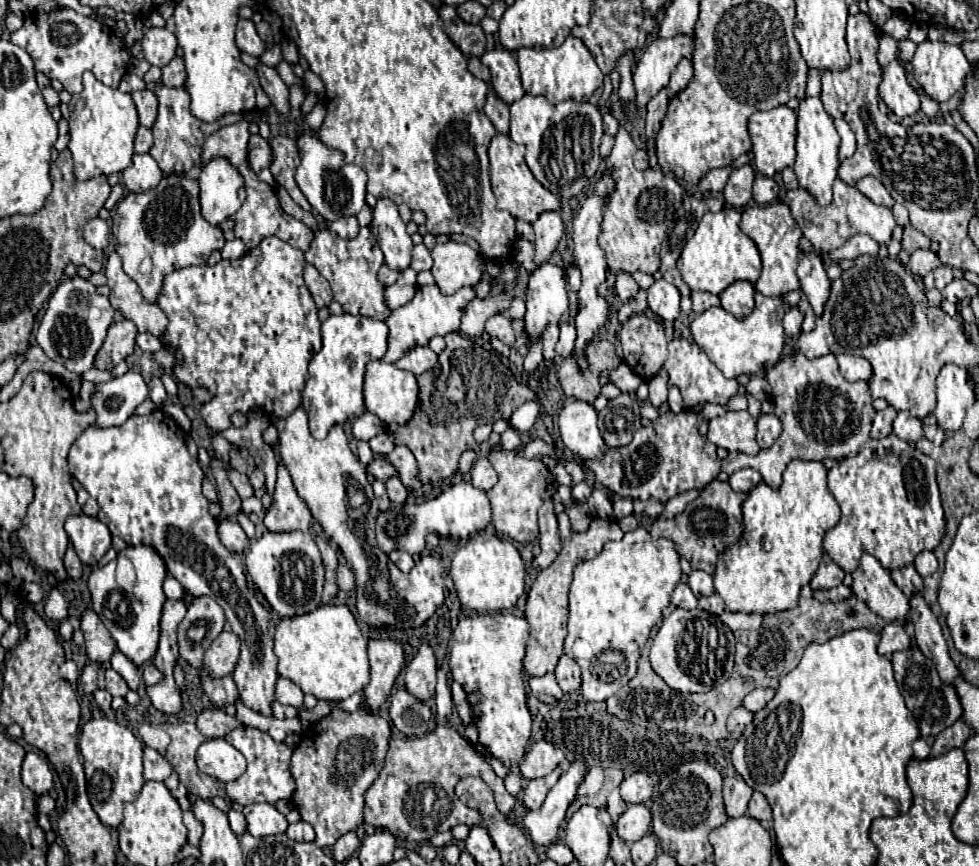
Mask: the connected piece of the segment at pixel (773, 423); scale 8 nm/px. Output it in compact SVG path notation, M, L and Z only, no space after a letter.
M761 415L757 419L757 443L761 449L769 449L781 435L781 421L775 415Z

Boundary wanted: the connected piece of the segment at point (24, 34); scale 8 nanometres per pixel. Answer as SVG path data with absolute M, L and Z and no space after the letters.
M57 7L49 13L33 13L25 17L23 27L11 33L11 43L25 49L31 55L35 69L47 73L49 79L59 79L63 89L71 95L81 91L83 71L91 71L101 83L117 89L131 61L129 51L121 49L119 39L105 23L93 17L83 17L67 7Z

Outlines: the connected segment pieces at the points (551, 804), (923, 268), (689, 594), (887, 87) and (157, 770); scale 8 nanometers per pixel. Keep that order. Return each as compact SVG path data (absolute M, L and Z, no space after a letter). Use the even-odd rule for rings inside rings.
M571 761L569 769L559 777L557 785L547 793L547 799L537 811L529 811L523 819L525 829L535 845L547 847L557 839L561 821L565 819L567 807L573 803L583 779L587 775L587 765L583 761Z
M917 249L911 253L909 269L919 277L925 277L929 271L933 271L939 265L941 265L941 261L939 261L937 253L931 249Z
M679 581L673 595L671 595L671 603L675 607L683 607L683 609L695 609L697 607L697 597L693 595L693 591L689 589L687 583Z
M889 63L883 69L883 81L879 85L879 97L885 101L885 105L897 115L915 115L919 111L919 95L915 89L907 83L905 71L901 71L899 63Z
M149 747L143 751L143 767L143 776L147 781L165 781L173 773L167 759Z

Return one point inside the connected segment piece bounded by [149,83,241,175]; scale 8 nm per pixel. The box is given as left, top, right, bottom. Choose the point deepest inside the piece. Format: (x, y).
(178, 135)

